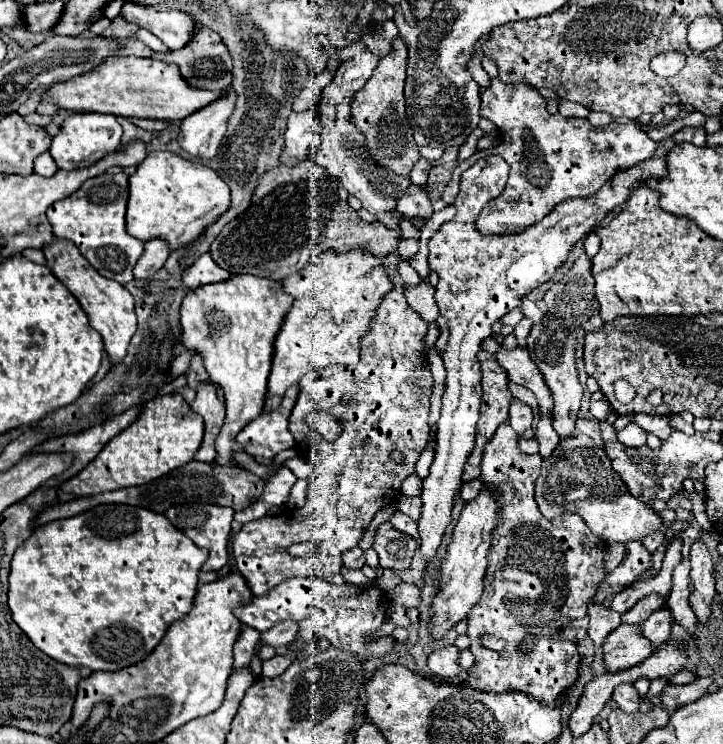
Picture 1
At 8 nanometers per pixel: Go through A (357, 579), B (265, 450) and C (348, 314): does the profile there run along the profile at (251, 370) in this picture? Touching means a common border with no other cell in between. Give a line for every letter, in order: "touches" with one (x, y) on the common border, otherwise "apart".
A: apart
B: touches (243, 427)
C: touches (275, 340)

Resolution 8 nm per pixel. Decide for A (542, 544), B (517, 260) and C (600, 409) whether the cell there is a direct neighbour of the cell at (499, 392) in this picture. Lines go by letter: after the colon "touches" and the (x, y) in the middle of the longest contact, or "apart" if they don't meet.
A: touches (485, 446)
B: touches (478, 415)
C: apart

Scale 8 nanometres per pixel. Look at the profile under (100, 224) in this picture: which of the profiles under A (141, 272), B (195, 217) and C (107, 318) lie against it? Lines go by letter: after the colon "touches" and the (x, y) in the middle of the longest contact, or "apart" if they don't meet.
A: touches (137, 261)
B: touches (125, 214)
C: touches (89, 262)

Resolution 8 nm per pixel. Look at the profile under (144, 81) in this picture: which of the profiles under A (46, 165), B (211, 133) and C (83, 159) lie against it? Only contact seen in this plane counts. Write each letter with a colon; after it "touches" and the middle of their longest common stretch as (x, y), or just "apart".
A: apart
B: touches (203, 107)
C: touches (98, 112)

